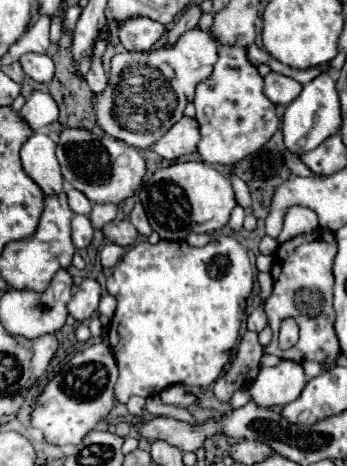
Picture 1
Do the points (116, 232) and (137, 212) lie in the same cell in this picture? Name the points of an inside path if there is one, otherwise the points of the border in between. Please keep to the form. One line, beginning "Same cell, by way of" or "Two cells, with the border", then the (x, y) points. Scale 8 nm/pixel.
Two cells, with the border (128, 217), (129, 220), (132, 222), (132, 225), (134, 225), (134, 227), (136, 228), (136, 231), (138, 231), (139, 236), (141, 238)

